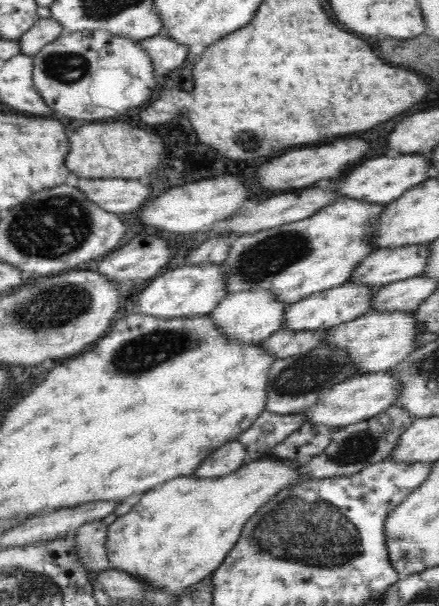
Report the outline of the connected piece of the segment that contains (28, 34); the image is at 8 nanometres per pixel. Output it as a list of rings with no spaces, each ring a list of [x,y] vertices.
[[[40,18],[20,38],[22,55],[34,56],[44,45],[56,40],[63,32],[63,26],[53,18]]]

